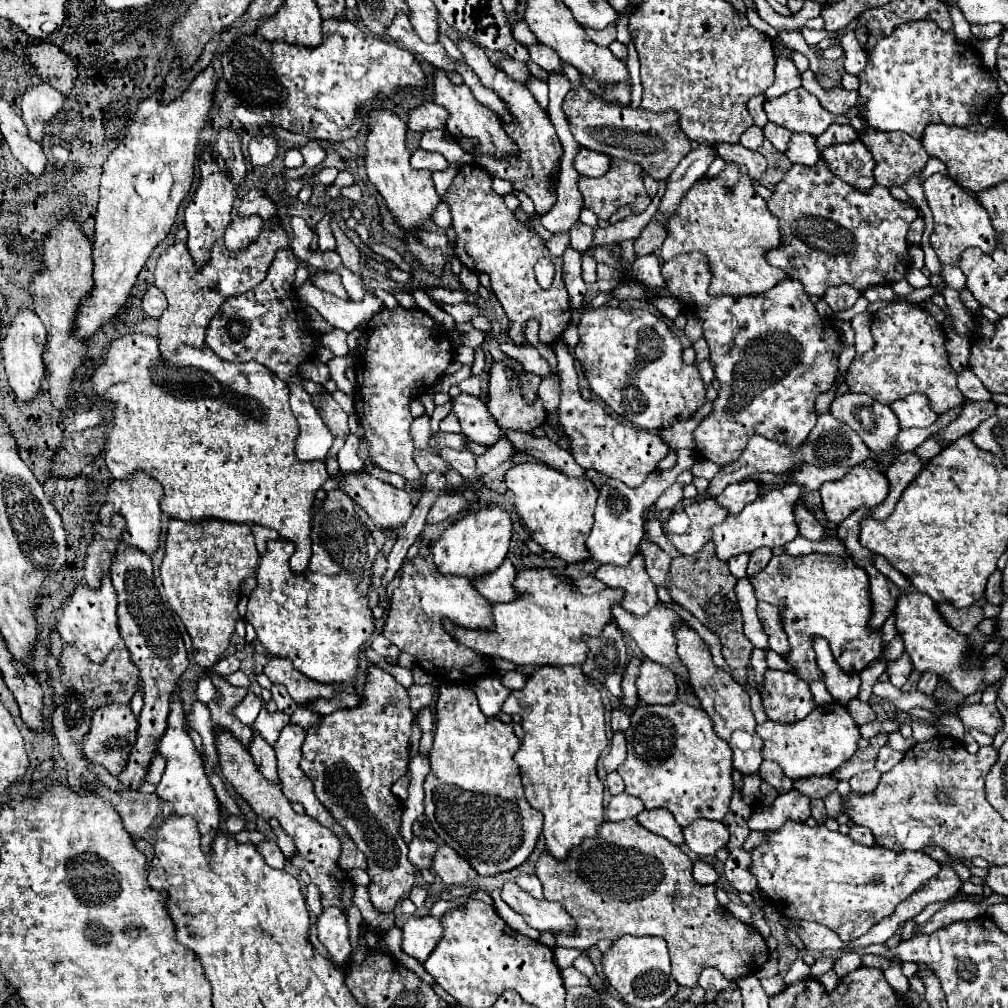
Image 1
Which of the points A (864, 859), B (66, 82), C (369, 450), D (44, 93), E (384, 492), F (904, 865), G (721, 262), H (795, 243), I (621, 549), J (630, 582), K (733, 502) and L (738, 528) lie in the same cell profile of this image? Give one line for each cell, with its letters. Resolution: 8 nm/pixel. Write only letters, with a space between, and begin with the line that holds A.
A F
B
C
D
E
G
H
I
J
K
L

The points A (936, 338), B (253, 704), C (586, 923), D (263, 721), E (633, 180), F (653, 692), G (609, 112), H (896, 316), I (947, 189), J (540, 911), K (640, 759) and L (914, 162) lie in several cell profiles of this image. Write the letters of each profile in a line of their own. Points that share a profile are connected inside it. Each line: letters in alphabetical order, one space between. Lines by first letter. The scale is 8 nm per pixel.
A H
B
C
D
E
F
G
I
J
K
L

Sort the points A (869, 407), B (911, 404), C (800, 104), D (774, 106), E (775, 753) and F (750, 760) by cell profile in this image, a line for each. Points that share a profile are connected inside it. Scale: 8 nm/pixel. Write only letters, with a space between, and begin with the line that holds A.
A
B
C D
E
F

